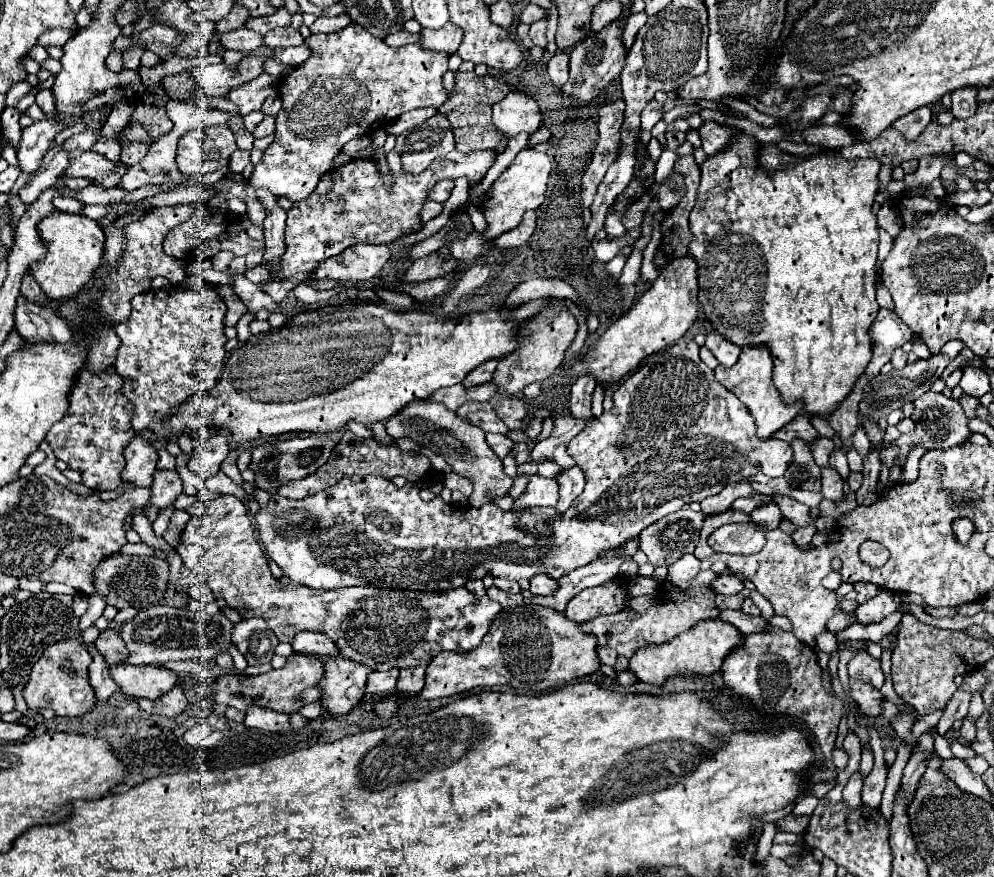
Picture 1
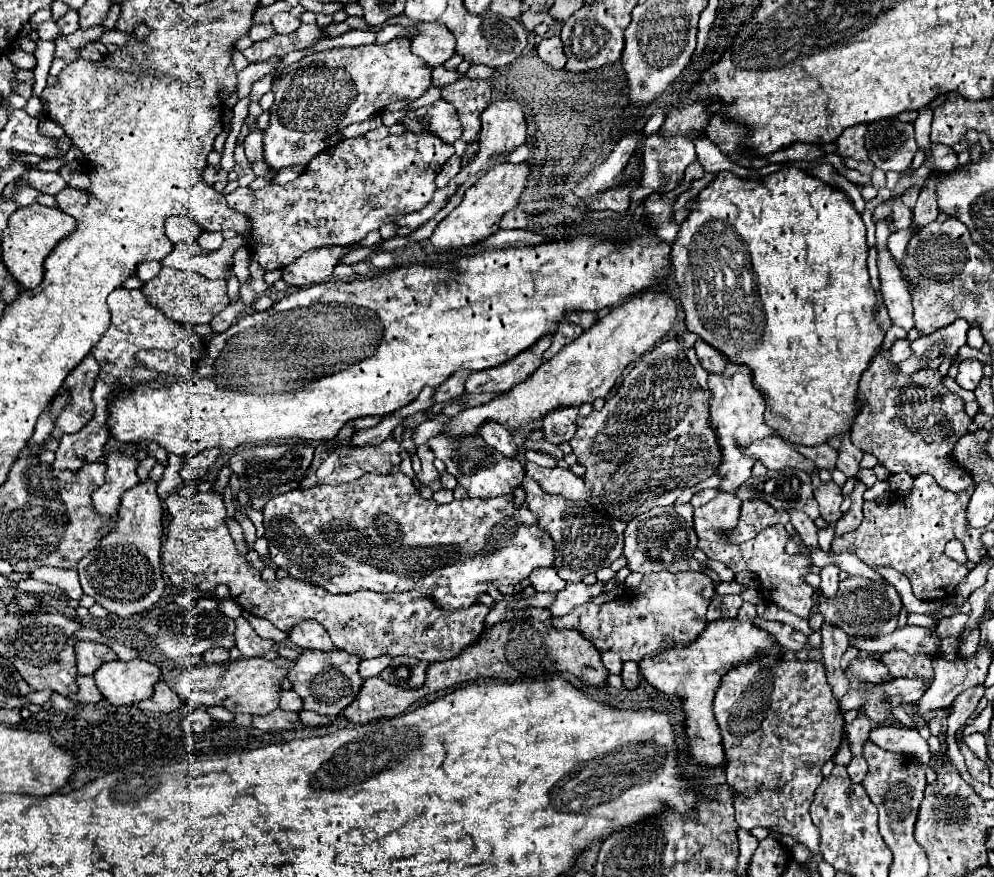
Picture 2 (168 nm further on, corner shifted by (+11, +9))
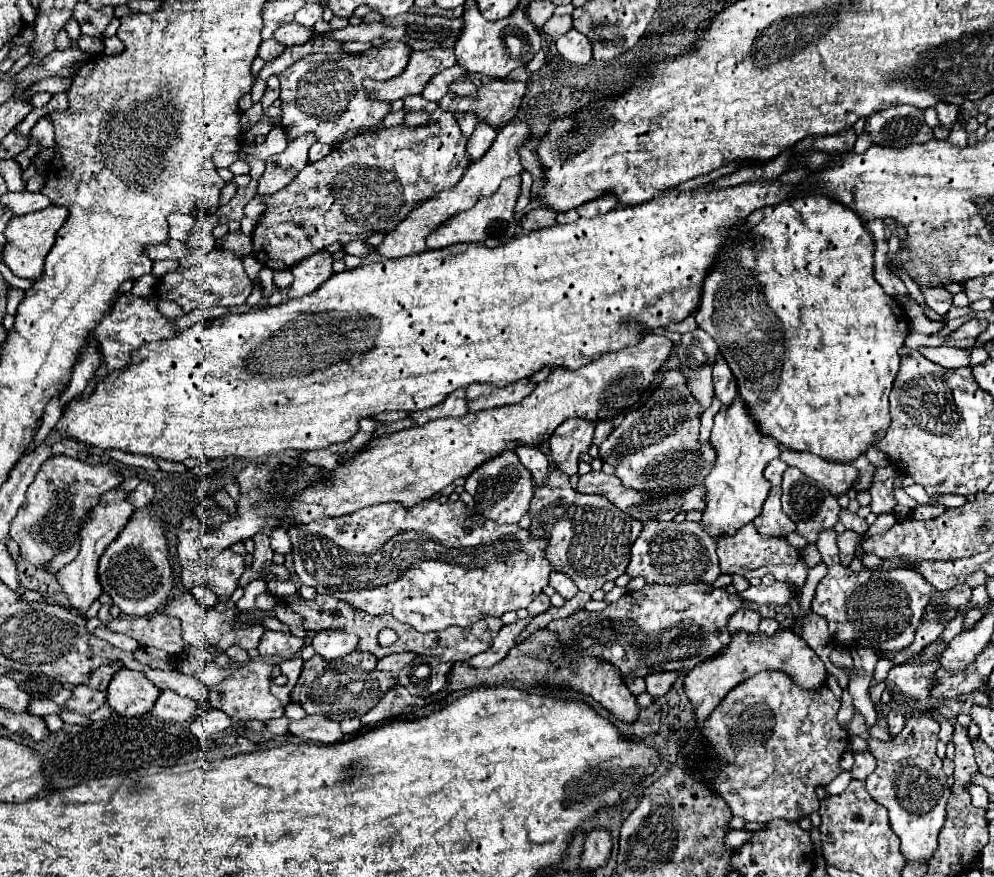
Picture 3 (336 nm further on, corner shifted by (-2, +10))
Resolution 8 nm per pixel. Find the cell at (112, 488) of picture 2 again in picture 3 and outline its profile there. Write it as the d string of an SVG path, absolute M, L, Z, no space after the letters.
M114 488L114 490L108 490L106 494L102 494L100 504L90 510L90 514L86 516L86 522L82 524L82 530L80 530L80 552L78 552L78 556L70 564L66 564L62 570L58 570L58 574L56 574L56 580L60 582L62 590L66 592L70 604L78 612L82 612L82 614L90 608L92 600L96 600L102 594L102 588L100 588L100 584L96 580L98 560L104 554L106 546L120 534L120 530L126 526L128 518L134 512L132 502L128 500L130 494L132 492L126 492L126 490L120 490L120 488Z

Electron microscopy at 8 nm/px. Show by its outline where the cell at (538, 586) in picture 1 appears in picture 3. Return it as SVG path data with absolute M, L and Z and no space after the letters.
M552 572L550 574L550 586L562 596L562 598L572 598L576 592L578 592L578 588L574 586L574 582L570 580L570 576L568 574L562 574L562 572Z

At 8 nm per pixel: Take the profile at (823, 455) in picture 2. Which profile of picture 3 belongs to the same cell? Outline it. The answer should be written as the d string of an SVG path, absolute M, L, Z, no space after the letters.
M858 456L858 458L852 460L850 464L858 468L858 482L854 484L854 489L856 492L867 491L872 483L872 472L874 472L874 466L866 460L866 456Z

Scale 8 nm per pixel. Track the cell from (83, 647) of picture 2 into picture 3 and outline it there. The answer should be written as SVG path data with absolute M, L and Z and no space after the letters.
M110 662L110 664L104 664L100 668L96 668L88 680L88 686L94 688L94 690L106 690L112 676L122 668L122 662Z

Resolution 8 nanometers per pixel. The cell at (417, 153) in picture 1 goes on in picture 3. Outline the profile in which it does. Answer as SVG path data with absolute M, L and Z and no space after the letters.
M492 80L486 86L478 88L478 98L462 98L458 94L448 92L438 106L444 112L462 112L476 114L478 122L486 122L490 126L500 128L516 116L516 110L526 92L524 82L502 82Z

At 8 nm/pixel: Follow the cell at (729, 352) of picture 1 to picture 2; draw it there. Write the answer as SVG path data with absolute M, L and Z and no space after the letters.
M697 339L695 351L697 351L697 357L699 357L701 367L707 373L721 375L725 371L725 365L727 365L725 359L721 359L721 355L717 355L717 351L713 351L713 347L709 347L709 343L705 343L703 339Z

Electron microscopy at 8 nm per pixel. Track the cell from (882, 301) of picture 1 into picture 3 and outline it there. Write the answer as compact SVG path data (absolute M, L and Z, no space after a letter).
M960 120L954 124L949 136L947 137L947 141L962 148L968 145L968 136Z

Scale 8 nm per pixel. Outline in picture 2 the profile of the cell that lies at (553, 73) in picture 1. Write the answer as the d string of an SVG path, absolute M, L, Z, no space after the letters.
M557 35L543 39L543 41L539 43L539 47L537 47L537 53L539 53L539 57L541 57L545 63L549 63L553 69L563 69L565 63L567 63L567 57L565 57L565 53L563 53L563 43L561 43L561 39L559 39Z

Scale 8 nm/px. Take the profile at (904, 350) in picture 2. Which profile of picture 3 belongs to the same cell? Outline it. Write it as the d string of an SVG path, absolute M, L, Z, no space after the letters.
M920 346L918 352L924 358L930 358L934 364L940 364L944 368L962 368L962 366L968 366L968 362L970 362L970 352L968 350L952 348L952 346L938 346L938 348Z

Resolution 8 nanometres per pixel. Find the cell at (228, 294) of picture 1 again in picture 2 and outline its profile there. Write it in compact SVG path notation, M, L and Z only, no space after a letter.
M161 267L157 277L143 285L143 295L149 299L151 305L157 305L169 319L179 323L209 323L213 315L221 313L229 305L227 295L227 281L225 279L205 279L193 271L179 271L171 267Z

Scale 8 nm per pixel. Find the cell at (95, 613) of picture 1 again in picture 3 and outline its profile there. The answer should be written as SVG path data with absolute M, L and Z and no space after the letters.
M102 604L98 618L102 624L108 626L110 630L120 634L126 634L134 638L140 646L154 646L162 648L170 656L178 654L186 644L182 640L182 630L180 630L180 620L170 618L162 612L154 612L152 616L142 616L142 618L111 618L109 614L110 604Z

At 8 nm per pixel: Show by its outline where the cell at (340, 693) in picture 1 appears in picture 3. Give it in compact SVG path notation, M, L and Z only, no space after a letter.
M358 650L330 662L326 662L320 654L314 654L308 662L304 662L300 682L292 690L292 700L300 702L306 714L324 714L336 722L344 718L360 718L378 704L390 686L396 684L392 674L376 670L376 662L378 658L374 654Z

